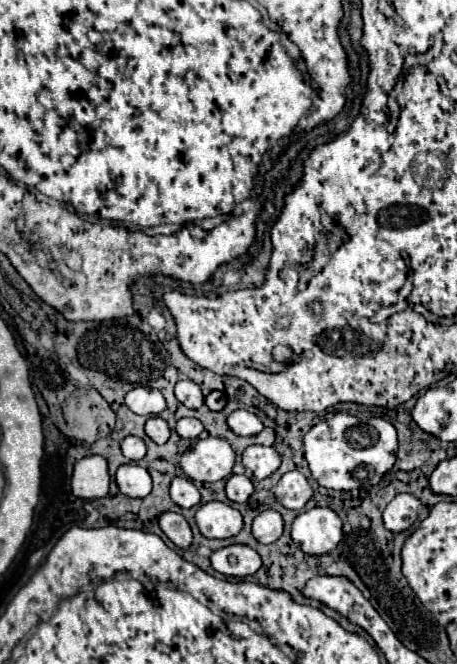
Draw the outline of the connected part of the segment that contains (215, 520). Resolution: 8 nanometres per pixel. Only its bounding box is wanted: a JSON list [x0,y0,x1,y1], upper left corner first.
[195,501,243,539]

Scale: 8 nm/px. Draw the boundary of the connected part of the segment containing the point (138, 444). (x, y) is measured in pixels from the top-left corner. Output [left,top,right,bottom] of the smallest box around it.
[121,437,147,461]

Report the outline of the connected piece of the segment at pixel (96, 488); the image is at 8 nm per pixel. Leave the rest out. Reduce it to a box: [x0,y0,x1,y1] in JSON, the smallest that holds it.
[71,455,109,499]

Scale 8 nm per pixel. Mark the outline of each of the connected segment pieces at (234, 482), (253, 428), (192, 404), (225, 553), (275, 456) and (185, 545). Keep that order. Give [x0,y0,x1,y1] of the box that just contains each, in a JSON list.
[[225,475,255,503],[227,409,263,435],[175,379,203,409],[211,545,261,579],[243,445,281,479],[159,513,193,549]]

